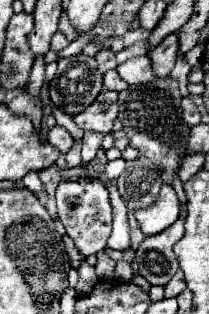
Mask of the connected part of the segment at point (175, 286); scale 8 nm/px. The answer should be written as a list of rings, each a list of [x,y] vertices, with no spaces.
[[[178,270],[178,272],[174,274],[174,278],[164,286],[164,290],[166,290],[166,298],[174,298],[174,296],[178,296],[184,288],[186,288],[184,274],[182,274],[182,270]]]

